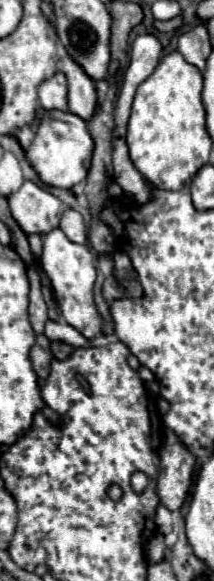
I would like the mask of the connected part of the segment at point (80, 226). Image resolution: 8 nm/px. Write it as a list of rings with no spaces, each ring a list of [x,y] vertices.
[[[66,209],[62,219],[60,219],[60,229],[66,233],[66,237],[74,243],[86,243],[86,227],[84,219],[78,211]]]

